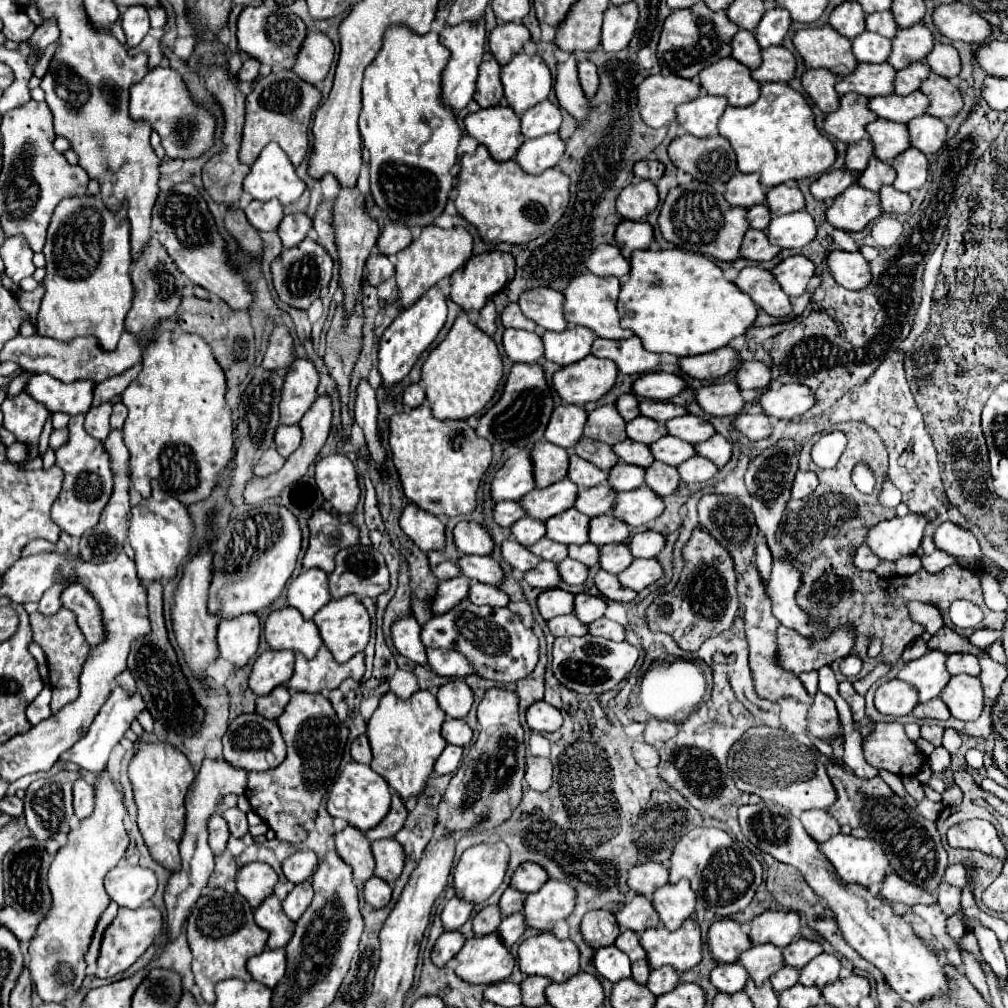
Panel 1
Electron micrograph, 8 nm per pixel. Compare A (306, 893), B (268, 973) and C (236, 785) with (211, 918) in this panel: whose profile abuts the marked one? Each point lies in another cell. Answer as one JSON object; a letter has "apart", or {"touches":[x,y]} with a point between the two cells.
{"A":"apart","B":{"touches":[249,959]},"C":{"touches":[191,907]}}

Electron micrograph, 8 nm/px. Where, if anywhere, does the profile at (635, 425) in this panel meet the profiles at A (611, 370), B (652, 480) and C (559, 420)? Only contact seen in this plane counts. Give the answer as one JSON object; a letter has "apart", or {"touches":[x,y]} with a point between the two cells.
{"A":"apart","B":"apart","C":"apart"}

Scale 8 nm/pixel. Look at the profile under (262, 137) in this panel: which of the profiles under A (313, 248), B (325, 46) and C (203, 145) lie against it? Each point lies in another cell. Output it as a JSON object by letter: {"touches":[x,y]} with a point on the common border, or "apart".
{"A":"apart","B":{"touches":[304,80]},"C":"apart"}

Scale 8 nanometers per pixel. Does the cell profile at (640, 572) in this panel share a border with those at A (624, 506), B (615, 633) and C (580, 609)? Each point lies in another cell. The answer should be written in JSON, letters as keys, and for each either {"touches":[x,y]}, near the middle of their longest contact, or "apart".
{"A":"apart","B":"apart","C":"apart"}

